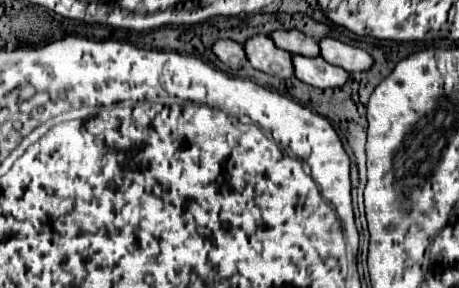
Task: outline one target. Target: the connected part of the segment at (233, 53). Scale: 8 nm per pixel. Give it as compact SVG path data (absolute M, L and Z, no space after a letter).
M217 40L211 50L213 50L213 54L215 54L225 66L229 66L231 70L243 68L243 66L247 64L243 46L237 44L237 42L233 42L233 40Z

